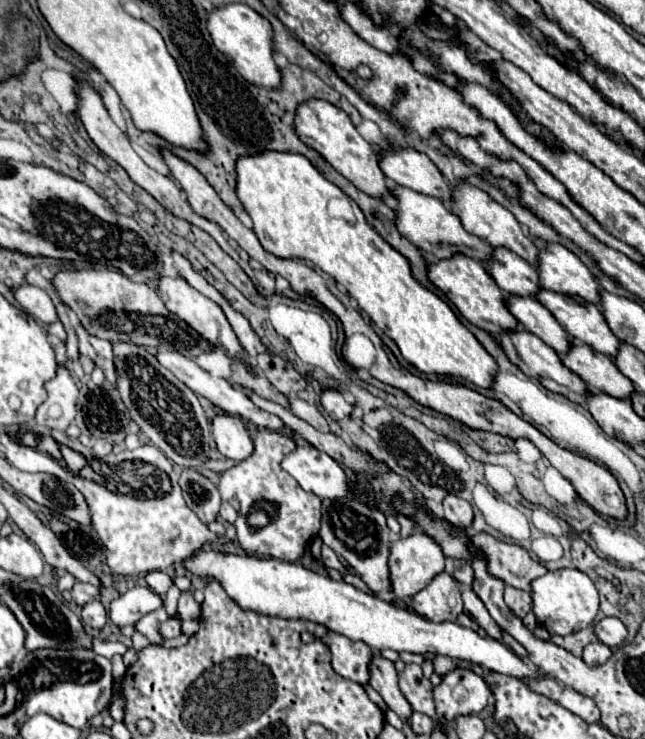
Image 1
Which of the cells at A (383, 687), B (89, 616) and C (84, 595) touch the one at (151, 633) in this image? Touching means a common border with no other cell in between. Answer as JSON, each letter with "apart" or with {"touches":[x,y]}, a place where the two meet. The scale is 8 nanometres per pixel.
{"A":"apart","B":"apart","C":"apart"}

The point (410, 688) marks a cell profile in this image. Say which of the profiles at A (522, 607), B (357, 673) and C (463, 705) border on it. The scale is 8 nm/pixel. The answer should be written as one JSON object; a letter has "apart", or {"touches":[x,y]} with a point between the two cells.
{"A":"apart","B":"apart","C":{"touches":[434,702]}}

